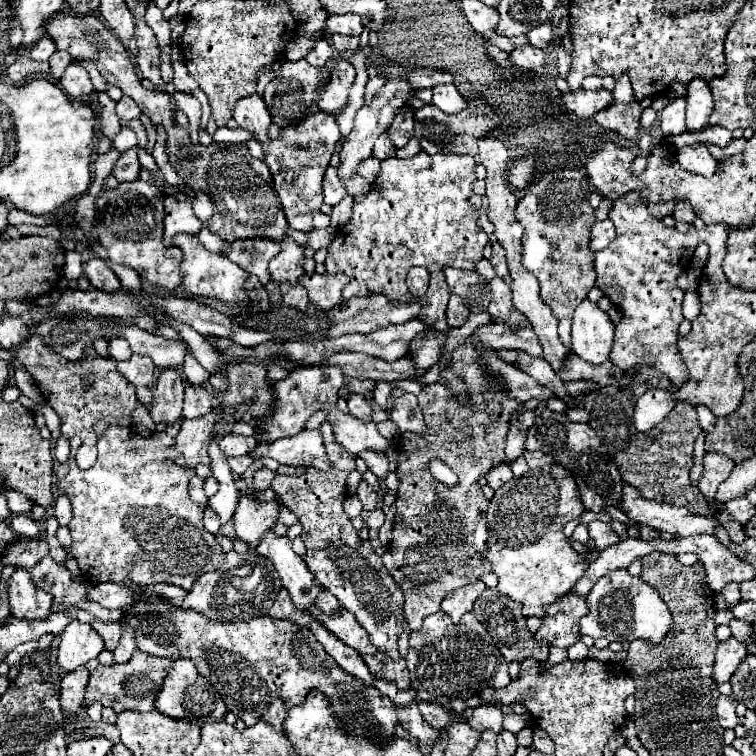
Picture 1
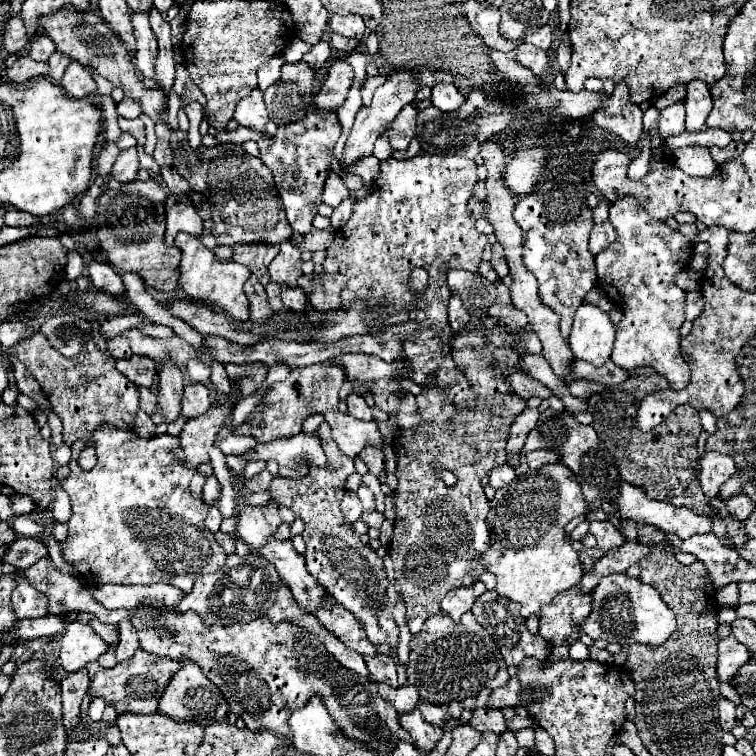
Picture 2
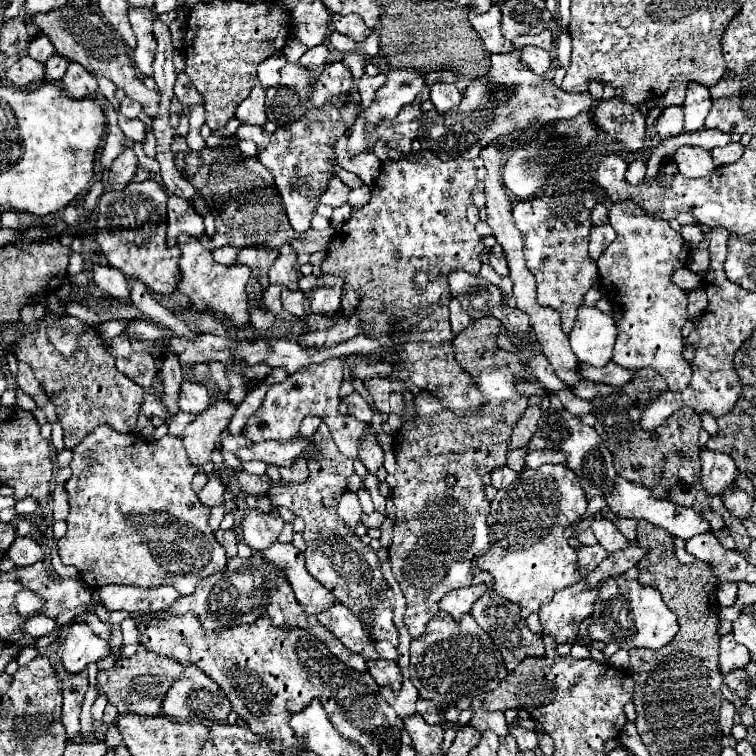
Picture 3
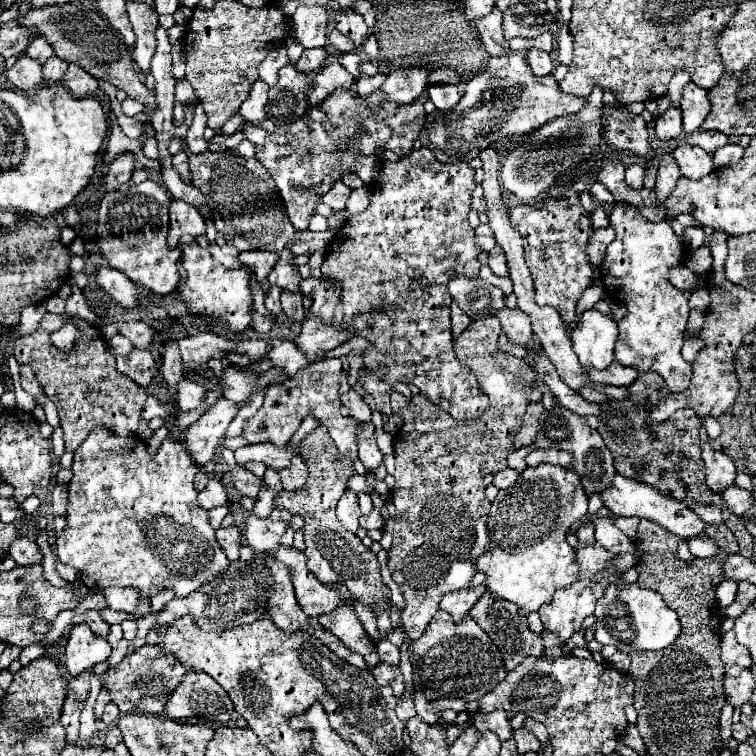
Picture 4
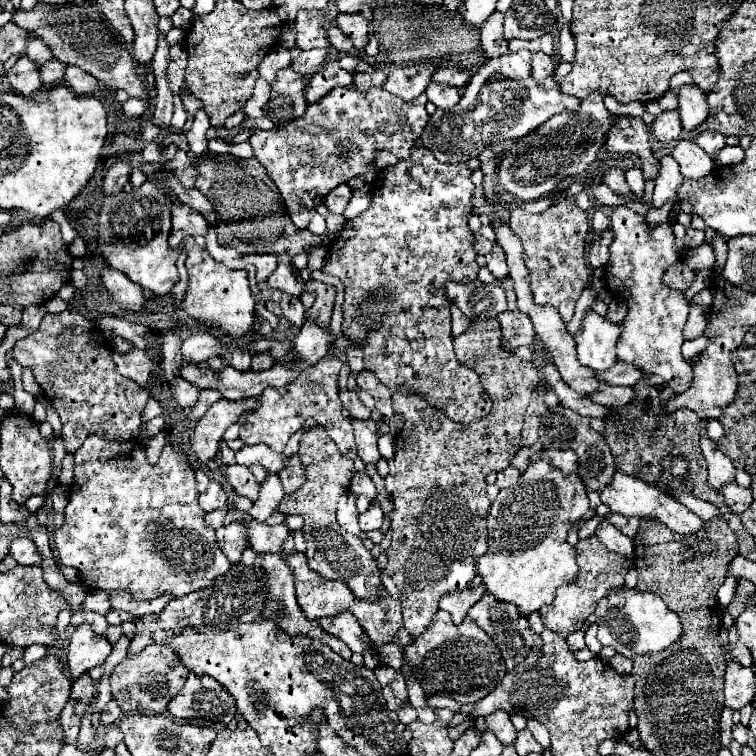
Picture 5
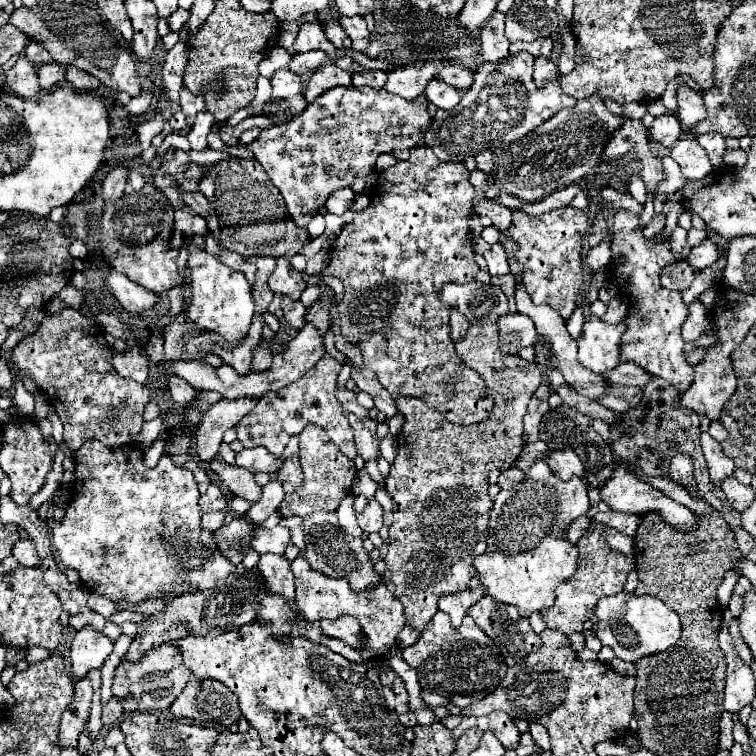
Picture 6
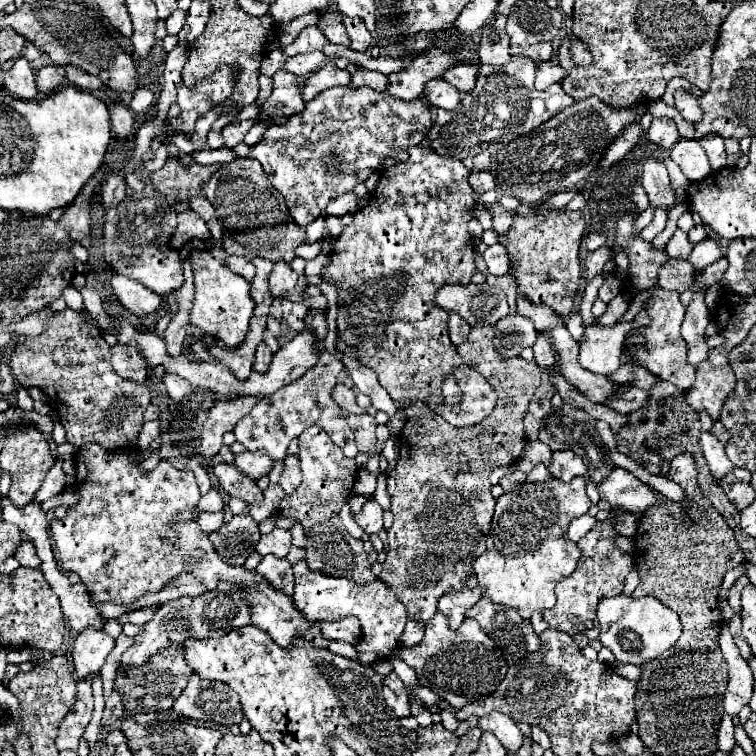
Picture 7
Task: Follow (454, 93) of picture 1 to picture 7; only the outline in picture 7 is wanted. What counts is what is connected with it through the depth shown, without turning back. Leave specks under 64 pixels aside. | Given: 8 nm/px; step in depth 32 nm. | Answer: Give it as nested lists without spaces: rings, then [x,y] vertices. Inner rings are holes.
[[[430,80],[424,88],[424,96],[430,104],[442,110],[454,110],[460,102],[460,92],[444,80]]]

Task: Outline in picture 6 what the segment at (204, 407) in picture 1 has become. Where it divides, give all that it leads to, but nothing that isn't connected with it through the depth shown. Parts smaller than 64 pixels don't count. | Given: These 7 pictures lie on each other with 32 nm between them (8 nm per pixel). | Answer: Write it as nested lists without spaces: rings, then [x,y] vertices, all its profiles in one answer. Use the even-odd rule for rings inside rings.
[[[168,376],[168,390],[174,398],[174,402],[178,402],[180,406],[186,406],[186,404],[192,404],[198,396],[198,392],[184,380],[184,378],[178,378],[178,376]]]

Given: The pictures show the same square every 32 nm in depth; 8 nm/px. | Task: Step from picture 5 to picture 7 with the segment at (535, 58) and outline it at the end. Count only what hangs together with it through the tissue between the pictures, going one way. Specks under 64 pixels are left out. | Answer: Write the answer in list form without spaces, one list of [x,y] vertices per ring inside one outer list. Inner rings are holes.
[[[542,60],[536,64],[536,88],[544,90],[554,82],[560,82],[566,76],[566,72],[554,64],[552,60]]]

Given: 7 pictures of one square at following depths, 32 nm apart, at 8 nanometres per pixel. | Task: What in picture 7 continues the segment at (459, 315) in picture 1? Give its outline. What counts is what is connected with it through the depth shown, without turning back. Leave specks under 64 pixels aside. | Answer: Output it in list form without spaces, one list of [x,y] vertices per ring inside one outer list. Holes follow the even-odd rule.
[[[450,312],[450,320],[448,320],[448,334],[450,334],[450,340],[452,344],[462,344],[466,340],[470,332],[470,326],[464,318],[460,318],[456,312]]]

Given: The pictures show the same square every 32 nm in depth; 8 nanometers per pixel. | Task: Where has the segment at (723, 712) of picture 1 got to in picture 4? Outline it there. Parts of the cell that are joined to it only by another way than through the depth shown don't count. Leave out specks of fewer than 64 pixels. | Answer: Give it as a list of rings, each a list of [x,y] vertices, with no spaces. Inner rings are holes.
[[[724,704],[722,708],[722,716],[720,716],[720,732],[722,732],[722,740],[728,740],[732,736],[732,704]]]

